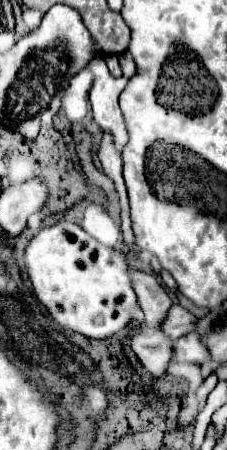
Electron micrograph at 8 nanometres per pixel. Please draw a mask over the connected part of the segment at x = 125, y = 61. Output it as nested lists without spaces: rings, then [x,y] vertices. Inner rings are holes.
[[[126,51],[125,54],[119,55],[119,63],[124,77],[130,79],[136,73],[136,64],[131,54]]]

